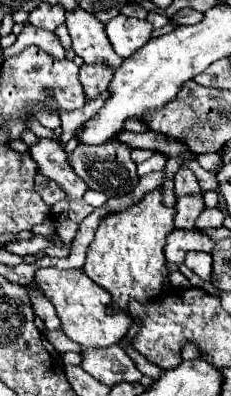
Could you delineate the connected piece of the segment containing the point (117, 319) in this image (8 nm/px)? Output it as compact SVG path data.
M42 268L36 272L36 284L38 288L42 288L44 296L56 306L56 312L58 312L58 318L62 320L62 330L64 334L80 344L80 346L86 346L86 348L108 348L108 346L114 346L118 344L126 334L128 330L132 328L132 318L126 310L112 310L108 312L108 308L112 306L112 296L100 288L98 284L94 284L80 268L76 270L58 270L58 268Z

